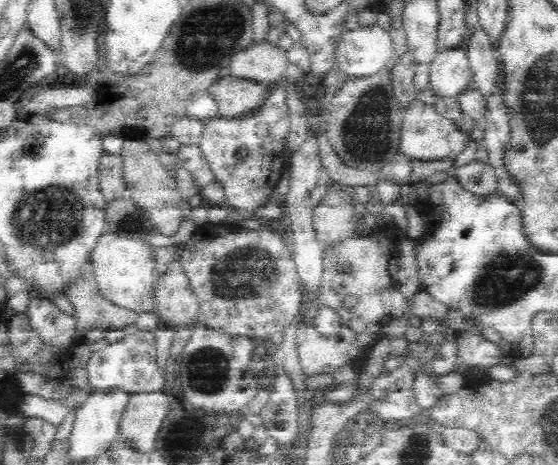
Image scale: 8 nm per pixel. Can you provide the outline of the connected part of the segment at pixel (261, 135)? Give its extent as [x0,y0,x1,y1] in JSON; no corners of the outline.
[200,82,290,213]

